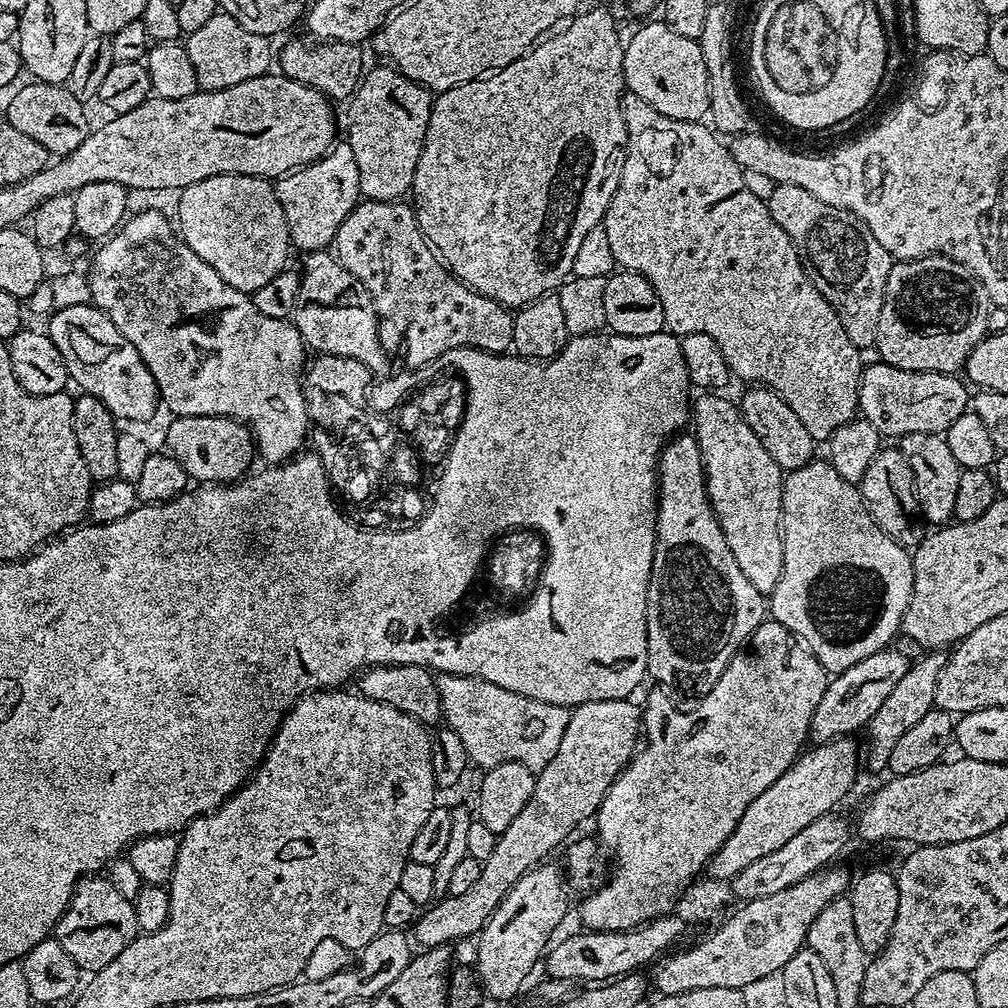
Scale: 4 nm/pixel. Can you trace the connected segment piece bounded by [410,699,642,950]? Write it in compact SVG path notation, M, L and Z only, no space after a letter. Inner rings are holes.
M631 699L588 702L569 715L566 734L562 734L562 742L554 758L550 758L541 772L536 773L530 802L526 802L518 818L514 818L514 822L510 822L510 826L497 835L494 854L483 861L478 882L474 882L466 894L437 899L431 906L425 907L422 914L417 915L410 932L413 941L416 944L418 942L421 949L449 945L453 943L452 940L464 940L467 936L475 937L484 929L484 923L494 914L518 878L522 878L522 874L529 872L545 858L551 857L548 855L560 843L563 845L583 820L591 821L595 817L610 786L638 751L642 720L638 708L632 703Z

